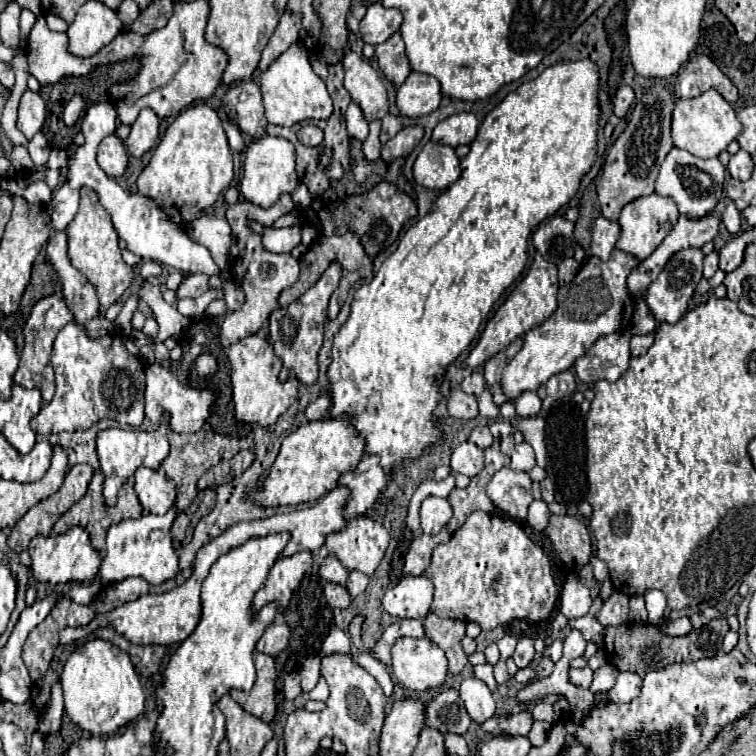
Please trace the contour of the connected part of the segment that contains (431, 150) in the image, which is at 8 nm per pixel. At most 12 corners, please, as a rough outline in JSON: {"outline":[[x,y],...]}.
{"outline":[[427,143],[413,177],[447,189],[461,177],[455,149]]}

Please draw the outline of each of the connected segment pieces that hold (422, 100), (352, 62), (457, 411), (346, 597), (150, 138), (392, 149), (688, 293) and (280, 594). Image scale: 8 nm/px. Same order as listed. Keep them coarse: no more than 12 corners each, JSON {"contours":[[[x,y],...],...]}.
{"contours":[[[411,71],[397,89],[397,107],[421,117],[441,103],[435,77]],[[357,53],[343,59],[345,89],[367,121],[389,113],[383,75]],[[451,391],[447,411],[457,419],[475,419],[477,397]],[[325,585],[325,599],[333,609],[351,605],[347,587]],[[143,109],[125,139],[133,157],[149,153],[159,139],[159,117]],[[411,125],[389,139],[381,157],[389,163],[407,157],[423,139],[423,127]],[[677,251],[649,285],[655,319],[675,325],[701,281],[705,253]],[[307,551],[275,561],[255,593],[253,611],[283,613],[311,567]]]}

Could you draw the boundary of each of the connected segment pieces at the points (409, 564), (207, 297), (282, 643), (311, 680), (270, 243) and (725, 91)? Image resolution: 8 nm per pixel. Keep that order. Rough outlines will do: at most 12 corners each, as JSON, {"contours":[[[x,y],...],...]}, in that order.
{"contours":[[[447,526],[437,535],[415,537],[407,551],[403,571],[423,575],[433,549],[447,543]],[[221,289],[207,291],[199,299],[179,299],[177,311],[185,317],[203,317]],[[277,621],[265,629],[263,653],[277,657],[287,647],[287,623]],[[307,657],[301,667],[301,687],[311,691],[319,677],[319,657]],[[265,227],[263,247],[291,253],[301,243],[301,229]],[[707,55],[677,73],[675,97],[715,89],[731,105],[735,85]]]}

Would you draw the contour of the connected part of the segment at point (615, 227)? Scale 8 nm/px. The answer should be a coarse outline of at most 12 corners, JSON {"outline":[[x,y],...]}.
{"outline":[[599,217],[591,255],[607,261],[619,239],[619,223]]}

